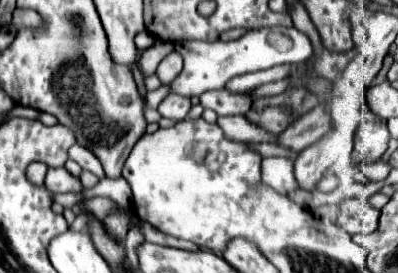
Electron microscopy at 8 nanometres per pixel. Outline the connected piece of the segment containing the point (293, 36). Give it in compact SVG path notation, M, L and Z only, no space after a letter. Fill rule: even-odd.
M283 26L251 30L233 42L221 42L221 40L183 42L183 44L175 44L175 50L181 52L185 66L183 66L183 72L169 84L169 92L185 98L201 96L207 90L223 88L229 78L245 72L267 70L277 64L301 64L309 60L313 54L313 46L307 34L299 32L297 28L283 28Z

